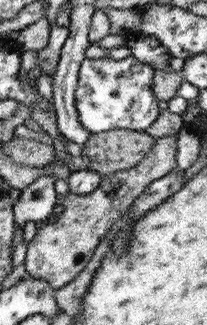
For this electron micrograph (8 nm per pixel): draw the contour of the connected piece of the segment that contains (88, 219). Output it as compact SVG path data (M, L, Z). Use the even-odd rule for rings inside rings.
M178 133L157 137L137 165L100 176L97 187L88 194L75 195L68 191L62 195L55 215L46 223L37 225L34 236L26 245L25 274L46 281L53 291L67 285L87 265L96 245L132 201L147 185L174 169L177 138Z

